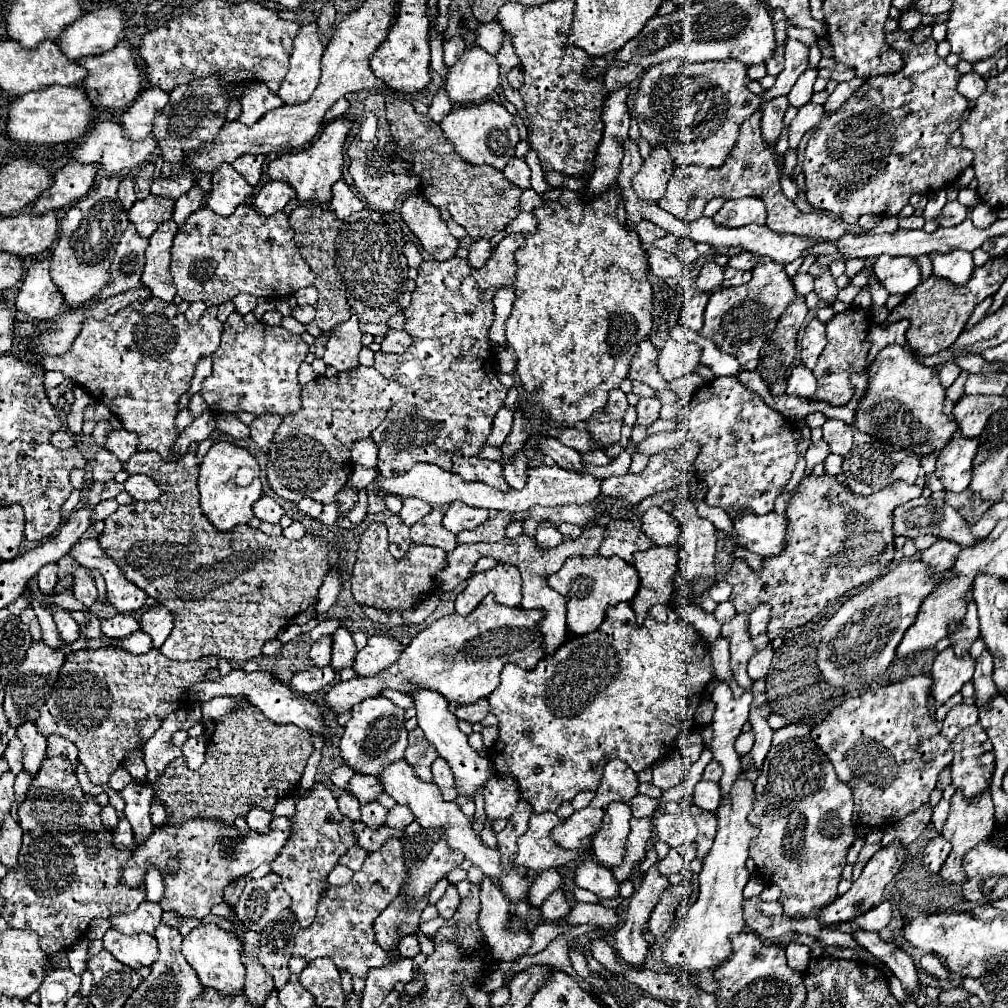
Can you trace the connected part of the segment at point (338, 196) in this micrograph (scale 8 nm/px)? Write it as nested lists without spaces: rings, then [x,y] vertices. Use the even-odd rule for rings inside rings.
[[[338,180],[334,186],[332,186],[332,210],[336,212],[336,216],[340,220],[348,218],[352,212],[358,212],[364,208],[364,204],[354,196],[354,192],[348,188],[348,184],[344,180]]]

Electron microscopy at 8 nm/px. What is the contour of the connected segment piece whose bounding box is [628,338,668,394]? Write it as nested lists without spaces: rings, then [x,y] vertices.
[[[644,338],[638,346],[638,352],[632,358],[628,380],[632,380],[632,382],[640,380],[640,382],[652,386],[654,390],[658,390],[660,394],[664,394],[668,388],[656,370],[656,356],[658,356],[658,350],[652,346],[652,342],[648,338]]]

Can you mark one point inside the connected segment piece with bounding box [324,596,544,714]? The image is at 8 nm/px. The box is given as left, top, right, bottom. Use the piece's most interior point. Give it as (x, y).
(461, 657)

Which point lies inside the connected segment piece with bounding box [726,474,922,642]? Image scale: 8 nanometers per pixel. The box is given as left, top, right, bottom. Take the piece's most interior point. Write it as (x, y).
(831, 548)

